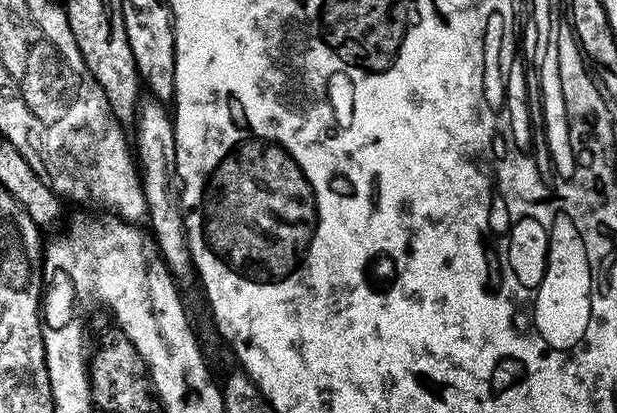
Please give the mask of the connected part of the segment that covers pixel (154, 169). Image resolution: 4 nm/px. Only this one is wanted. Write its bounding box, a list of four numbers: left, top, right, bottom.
[134,100,194,275]

